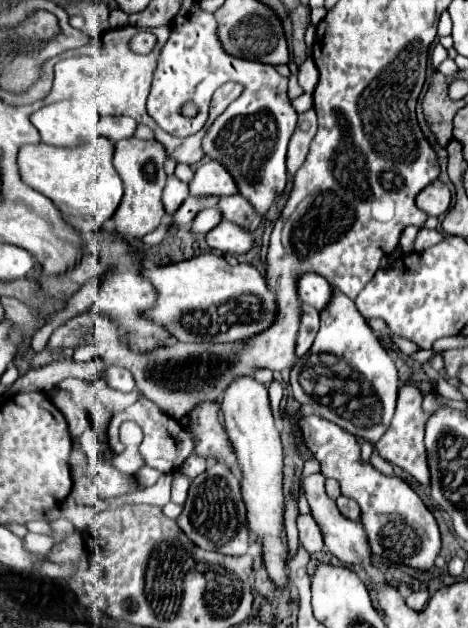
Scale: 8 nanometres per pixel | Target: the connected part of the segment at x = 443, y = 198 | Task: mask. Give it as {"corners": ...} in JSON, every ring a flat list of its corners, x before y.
{"corners":[[434,180,416,196,418,208,430,216,442,216,450,208,450,200,452,200,452,194,448,186,440,180]]}

